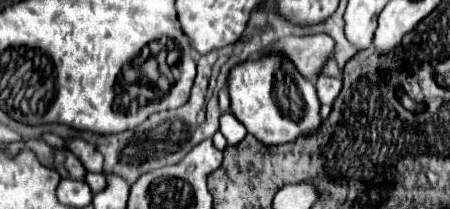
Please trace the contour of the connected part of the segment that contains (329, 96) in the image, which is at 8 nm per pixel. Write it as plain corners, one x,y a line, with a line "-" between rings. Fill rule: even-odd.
319,75
315,87
317,87
319,101
321,101
323,105
333,105
333,101
337,99
337,95
339,95
339,91
341,91
341,81
335,79
335,77

